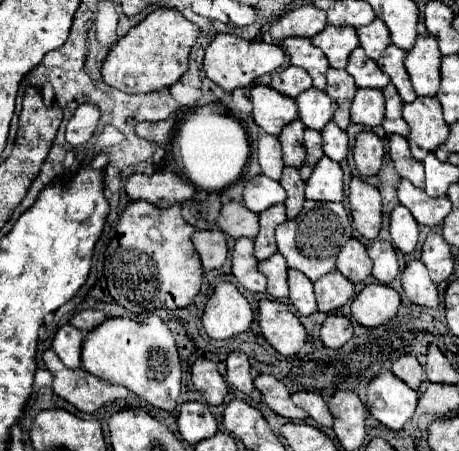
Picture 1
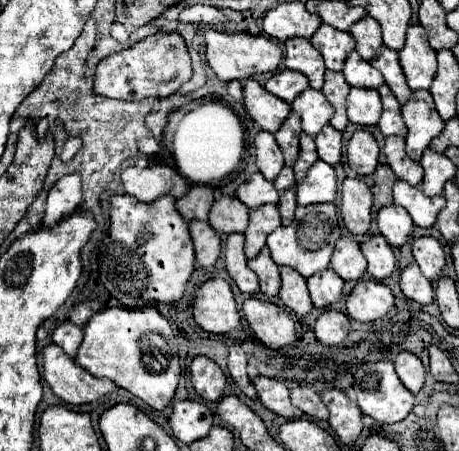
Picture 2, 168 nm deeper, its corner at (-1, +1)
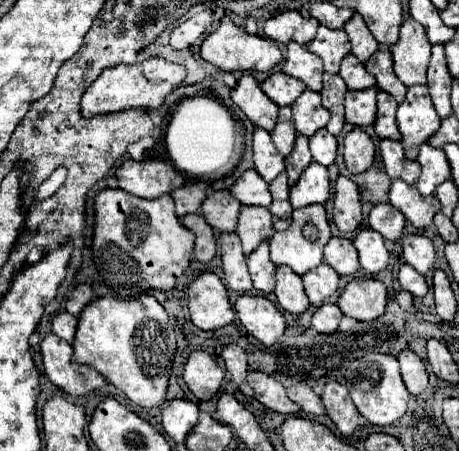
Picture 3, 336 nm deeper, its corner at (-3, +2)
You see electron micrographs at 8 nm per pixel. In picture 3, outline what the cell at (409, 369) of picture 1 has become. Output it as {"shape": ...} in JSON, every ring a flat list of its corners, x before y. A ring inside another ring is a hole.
{"shape":[[411,350,399,352,397,360,401,364,401,378,403,378,405,388,413,396,419,396,427,388,427,370,425,370,423,360]]}

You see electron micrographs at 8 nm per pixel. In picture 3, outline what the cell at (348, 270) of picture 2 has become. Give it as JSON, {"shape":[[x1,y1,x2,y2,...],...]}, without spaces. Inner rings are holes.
{"shape":[[333,236,325,246,325,260,323,262,329,264,333,270,337,270,337,274,341,274,341,276,349,276,359,270,357,250,355,250,353,242,347,238]]}

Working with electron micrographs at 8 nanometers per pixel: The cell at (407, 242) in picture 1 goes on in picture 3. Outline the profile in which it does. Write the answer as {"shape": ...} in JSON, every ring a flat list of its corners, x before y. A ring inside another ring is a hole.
{"shape":[[389,202,373,206,369,212,369,228,379,232,385,240,399,240,405,226,405,218]]}

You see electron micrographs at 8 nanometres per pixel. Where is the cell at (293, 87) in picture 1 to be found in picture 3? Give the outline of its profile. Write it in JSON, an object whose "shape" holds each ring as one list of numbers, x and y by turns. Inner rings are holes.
{"shape":[[273,72,269,78,261,82,261,90,277,104,277,106,291,106,297,96,305,90,303,82,291,78,283,72]]}

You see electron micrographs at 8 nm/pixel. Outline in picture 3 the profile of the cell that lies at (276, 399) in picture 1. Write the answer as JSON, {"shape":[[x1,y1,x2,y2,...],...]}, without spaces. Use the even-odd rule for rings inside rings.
{"shape":[[249,372,247,382,255,390,255,400,261,402,265,408,281,412,281,414,299,412,299,406,287,398,283,384,277,382,275,378,271,378,263,372]]}

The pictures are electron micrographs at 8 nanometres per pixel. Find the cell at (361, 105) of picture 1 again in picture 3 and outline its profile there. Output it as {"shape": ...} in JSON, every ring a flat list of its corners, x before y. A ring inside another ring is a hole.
{"shape":[[349,90,345,94,345,120,353,126,369,126,373,124,377,114,377,90]]}

